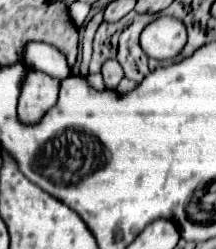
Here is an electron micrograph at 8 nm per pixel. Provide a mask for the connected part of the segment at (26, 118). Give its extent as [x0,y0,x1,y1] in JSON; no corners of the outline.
[17,69,59,125]

